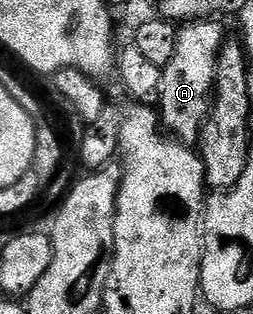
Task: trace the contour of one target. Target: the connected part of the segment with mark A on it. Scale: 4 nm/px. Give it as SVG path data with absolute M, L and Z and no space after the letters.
M215 19L192 21L179 29L175 57L162 69L161 95L158 112L161 124L170 136L184 145L194 146L203 130L203 124L211 116L211 102L215 92L217 59L223 49L225 34Z

